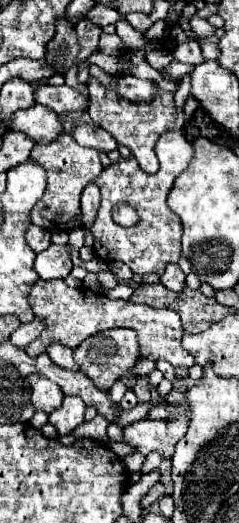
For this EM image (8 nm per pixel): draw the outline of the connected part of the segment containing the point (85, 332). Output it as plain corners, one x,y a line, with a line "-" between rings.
38,279
34,283
34,287
30,289
30,307
36,317
46,319
46,327
40,333
40,337
34,339
26,349
26,353
30,357
44,353
46,347
54,341
60,341
62,345
76,349
90,335
96,335
100,331
114,329
114,327
128,327
128,329
134,329
138,335
140,357
146,357
152,361
166,359
174,367
176,365
192,367
196,363
194,357
182,347
182,335
184,335
182,323
180,323
180,317
170,309
152,309
142,303
108,299
100,293
90,291
90,289
86,289
86,291
72,289
64,283
64,279
54,279
54,281

